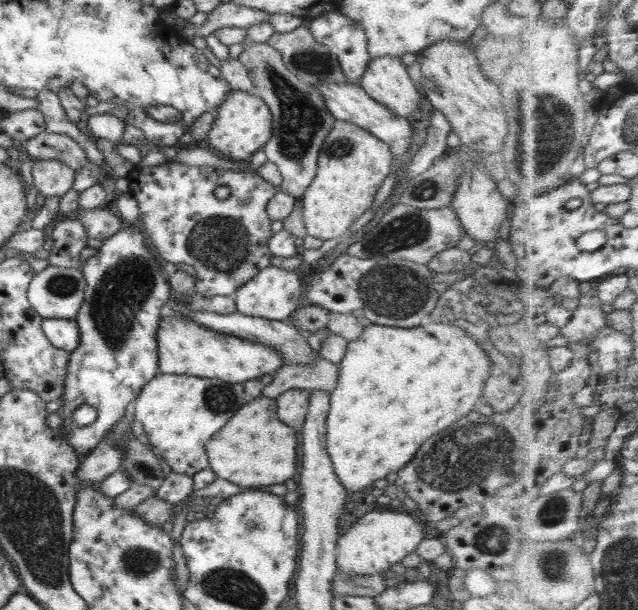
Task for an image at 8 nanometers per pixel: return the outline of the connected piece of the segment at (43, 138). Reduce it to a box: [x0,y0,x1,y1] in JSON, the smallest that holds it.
[18,131,89,173]

